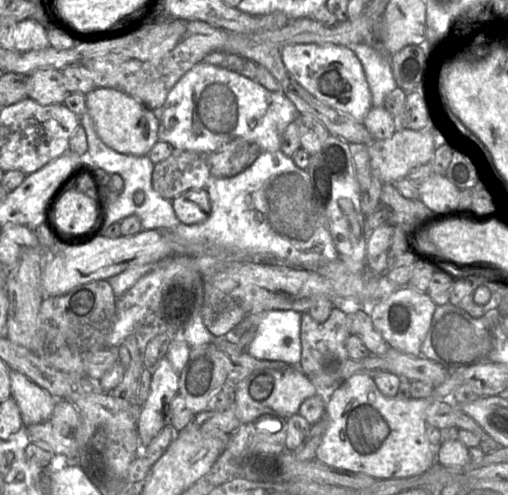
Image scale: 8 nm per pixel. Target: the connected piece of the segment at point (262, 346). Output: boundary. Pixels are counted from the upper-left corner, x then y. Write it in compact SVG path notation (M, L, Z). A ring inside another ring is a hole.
M270 310L249 315L255 327L252 341L243 350L259 360L282 361L299 366L301 360L301 317L294 310Z

